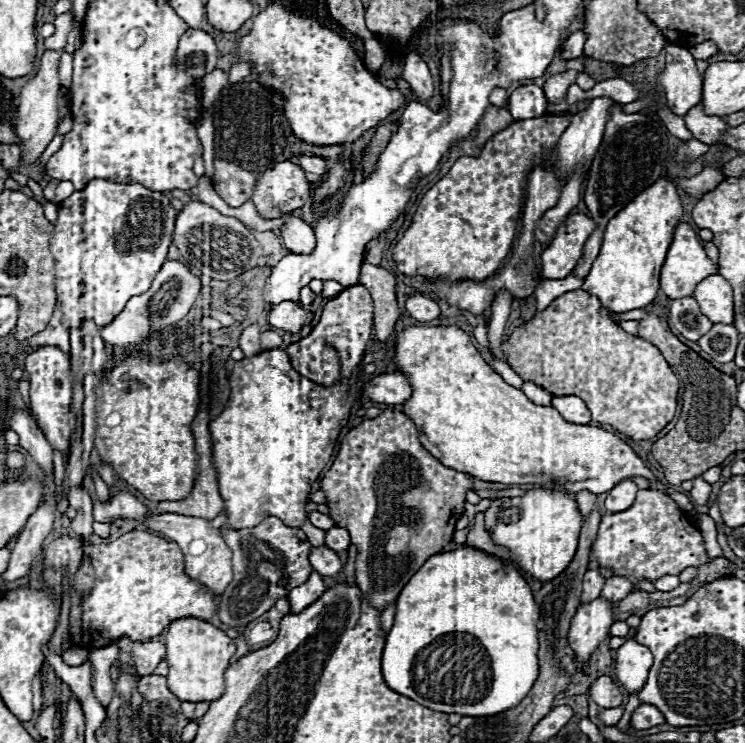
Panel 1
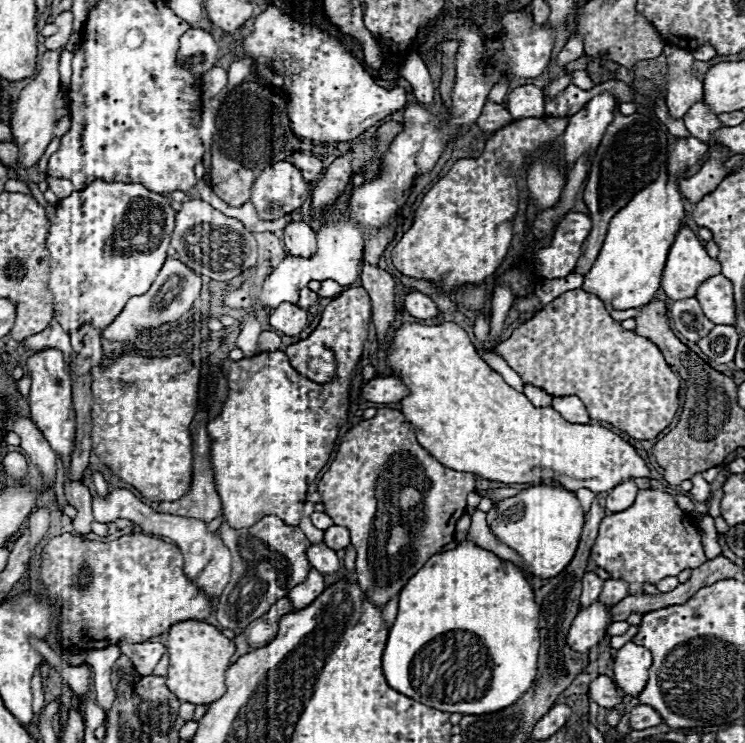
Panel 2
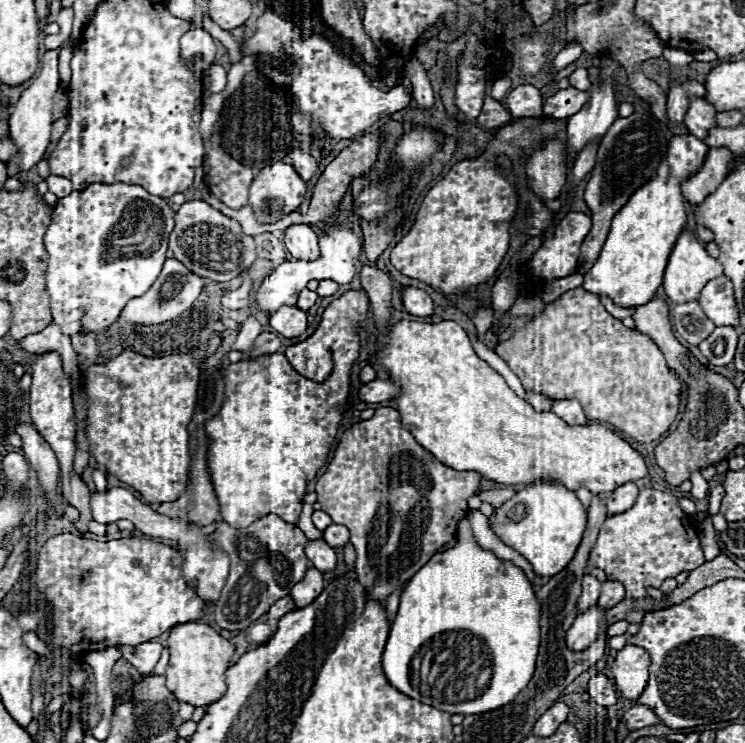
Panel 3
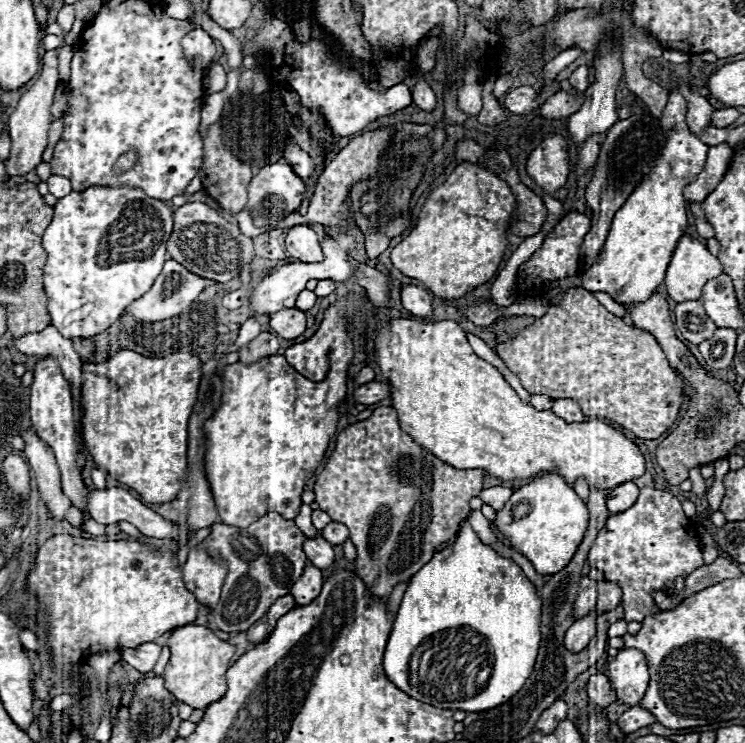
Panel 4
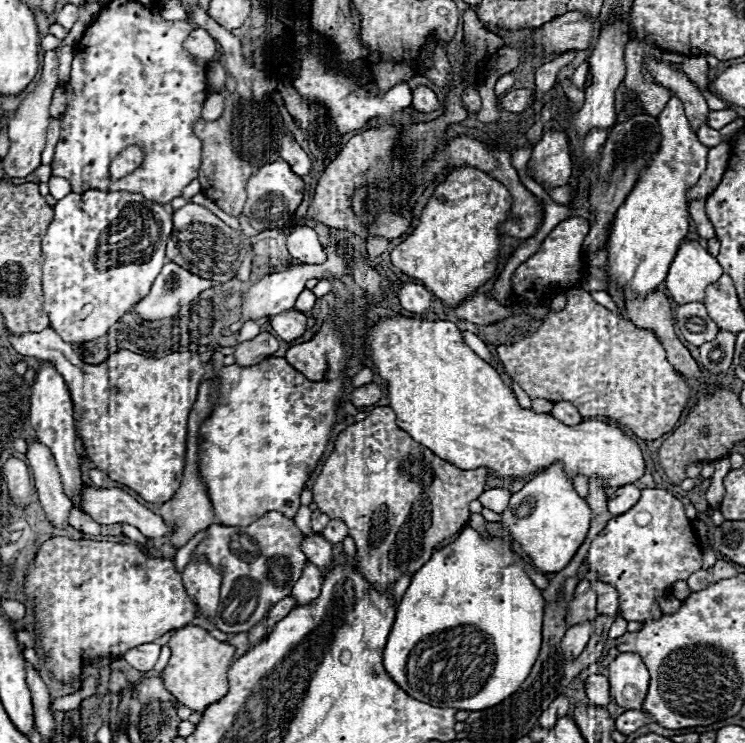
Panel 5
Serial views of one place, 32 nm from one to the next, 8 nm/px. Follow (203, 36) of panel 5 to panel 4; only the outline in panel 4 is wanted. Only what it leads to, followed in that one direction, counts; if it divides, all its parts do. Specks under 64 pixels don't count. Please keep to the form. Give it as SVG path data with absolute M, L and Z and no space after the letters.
M194 28L192 32L188 32L182 40L182 48L186 58L190 58L192 64L200 68L208 68L216 54L214 40L202 28Z

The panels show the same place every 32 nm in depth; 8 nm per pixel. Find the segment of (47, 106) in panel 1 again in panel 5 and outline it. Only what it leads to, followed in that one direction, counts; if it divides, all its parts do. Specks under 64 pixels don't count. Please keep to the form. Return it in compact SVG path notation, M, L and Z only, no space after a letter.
M50 50L50 52L44 54L42 78L40 78L38 86L34 88L32 94L28 94L24 98L20 108L10 118L10 124L8 124L10 148L8 148L6 158L2 158L2 170L4 170L4 176L8 176L8 178L26 178L40 166L40 152L44 150L46 128L48 128L48 122L52 118L50 112L48 112L48 106L50 106L50 100L52 100L52 92L58 86L56 72L58 72L58 56L56 56L54 50Z

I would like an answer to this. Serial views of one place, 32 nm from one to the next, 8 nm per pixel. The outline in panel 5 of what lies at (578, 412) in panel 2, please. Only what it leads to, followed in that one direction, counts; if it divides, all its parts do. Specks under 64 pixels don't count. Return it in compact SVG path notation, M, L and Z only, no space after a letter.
M556 402L550 414L552 414L556 420L560 420L560 422L564 422L564 424L568 424L568 426L580 424L580 422L584 420L570 402Z

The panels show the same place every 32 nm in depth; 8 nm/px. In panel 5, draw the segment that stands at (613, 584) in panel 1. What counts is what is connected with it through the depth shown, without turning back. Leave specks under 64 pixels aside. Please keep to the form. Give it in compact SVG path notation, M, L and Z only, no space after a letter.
M592 582L592 590L598 596L598 614L616 616L618 614L618 592L610 584Z

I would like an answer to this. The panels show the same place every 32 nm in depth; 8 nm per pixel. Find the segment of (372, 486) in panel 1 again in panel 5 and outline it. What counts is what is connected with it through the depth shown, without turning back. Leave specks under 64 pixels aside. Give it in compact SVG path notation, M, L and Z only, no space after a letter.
M374 408L364 420L348 424L338 432L334 448L312 484L312 498L330 518L346 522L358 548L358 570L364 578L374 588L388 588L402 574L420 570L442 540L464 528L470 518L468 504L484 492L486 478L488 468L460 470L450 462L444 462L426 446L414 442L406 432L402 432L396 426L396 416L390 408Z

